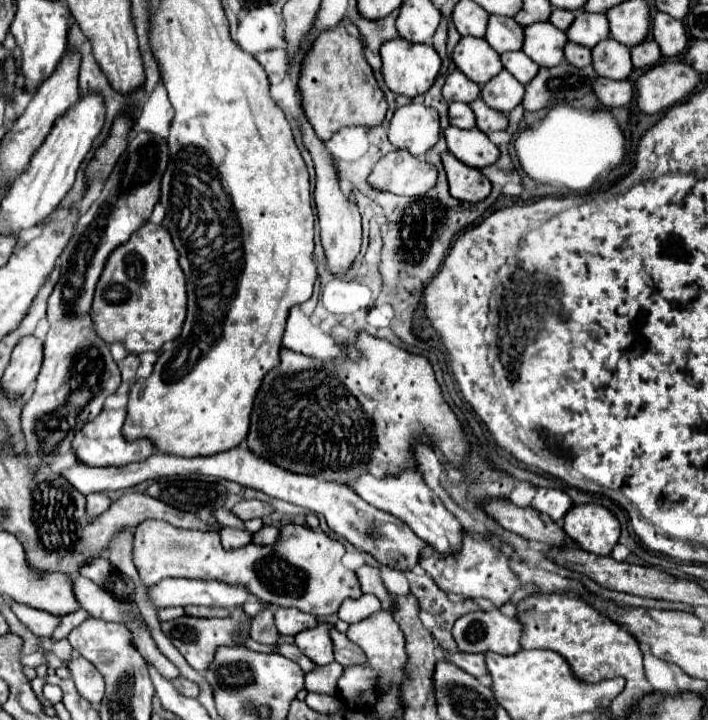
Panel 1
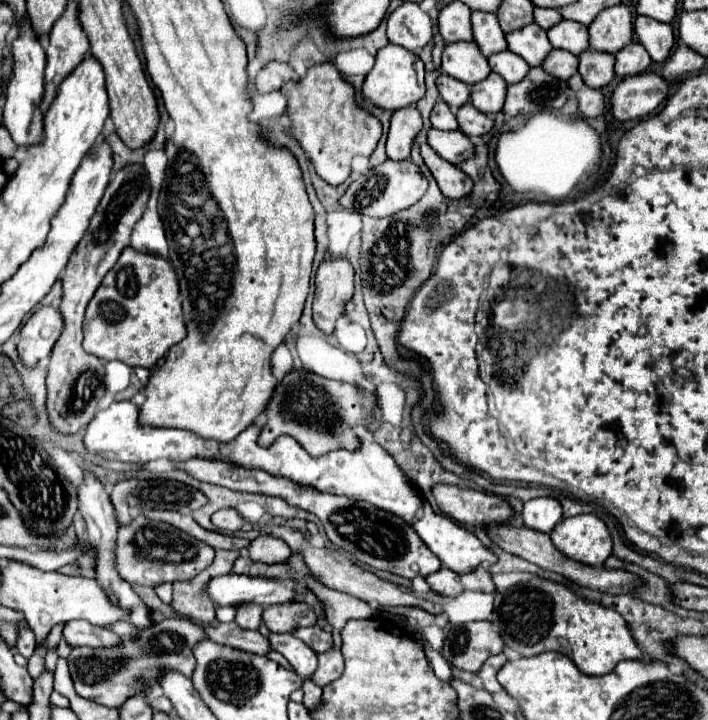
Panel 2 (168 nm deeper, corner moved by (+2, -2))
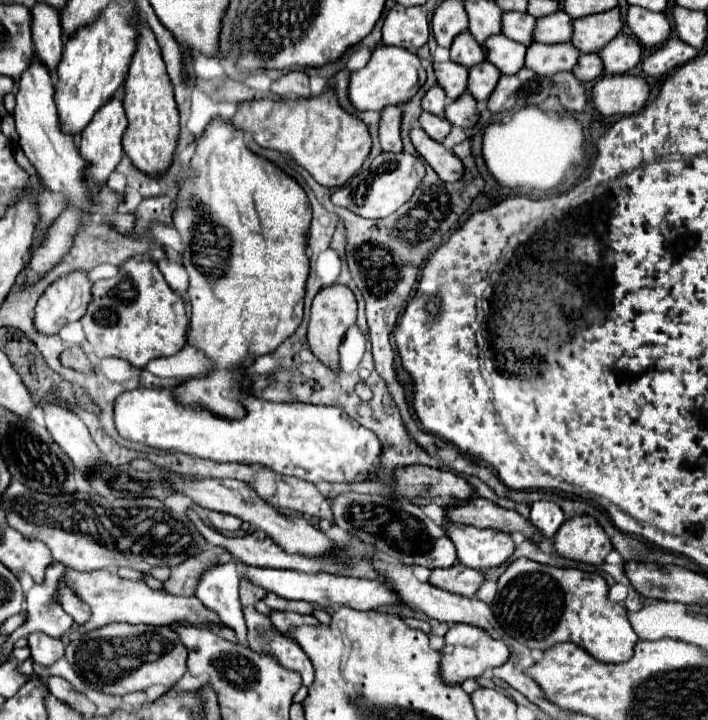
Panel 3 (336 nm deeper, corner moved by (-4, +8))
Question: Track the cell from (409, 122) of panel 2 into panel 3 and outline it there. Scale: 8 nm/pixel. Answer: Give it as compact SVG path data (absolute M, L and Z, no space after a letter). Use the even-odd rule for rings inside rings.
M387 107L381 111L381 125L379 125L379 141L383 151L401 153L403 141L401 141L401 107Z

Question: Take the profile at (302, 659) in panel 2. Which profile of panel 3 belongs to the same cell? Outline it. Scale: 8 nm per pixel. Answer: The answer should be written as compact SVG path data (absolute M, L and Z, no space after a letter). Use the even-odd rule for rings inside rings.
M243 607L245 613L245 621L247 621L247 645L259 653L271 653L277 657L277 661L293 671L301 673L303 685L311 685L313 683L313 665L311 659L303 653L303 649L299 649L299 645L295 645L295 641L291 641L291 637L283 635L279 629L275 629L275 625L271 625L269 617L261 615L255 611L255 607Z

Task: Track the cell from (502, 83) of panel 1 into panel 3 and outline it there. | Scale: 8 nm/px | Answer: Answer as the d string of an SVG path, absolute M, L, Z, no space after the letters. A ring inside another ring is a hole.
M483 61L481 65L475 65L469 69L469 85L467 91L479 101L487 101L487 97L491 97L491 93L495 91L495 85L499 83L499 69L495 69L495 65L491 65L489 61Z

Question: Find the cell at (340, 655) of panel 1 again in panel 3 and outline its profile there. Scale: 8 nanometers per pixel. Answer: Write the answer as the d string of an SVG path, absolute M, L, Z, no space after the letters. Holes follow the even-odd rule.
M273 611L271 613L271 621L277 629L289 633L291 629L295 627L301 627L301 625L319 625L319 621L313 617L313 615L299 615L299 613L291 613L291 611Z

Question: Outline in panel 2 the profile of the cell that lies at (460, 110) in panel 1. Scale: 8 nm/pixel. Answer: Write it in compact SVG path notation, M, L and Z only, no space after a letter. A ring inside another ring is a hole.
M437 101L431 111L431 125L435 129L457 129L457 119L443 101Z

